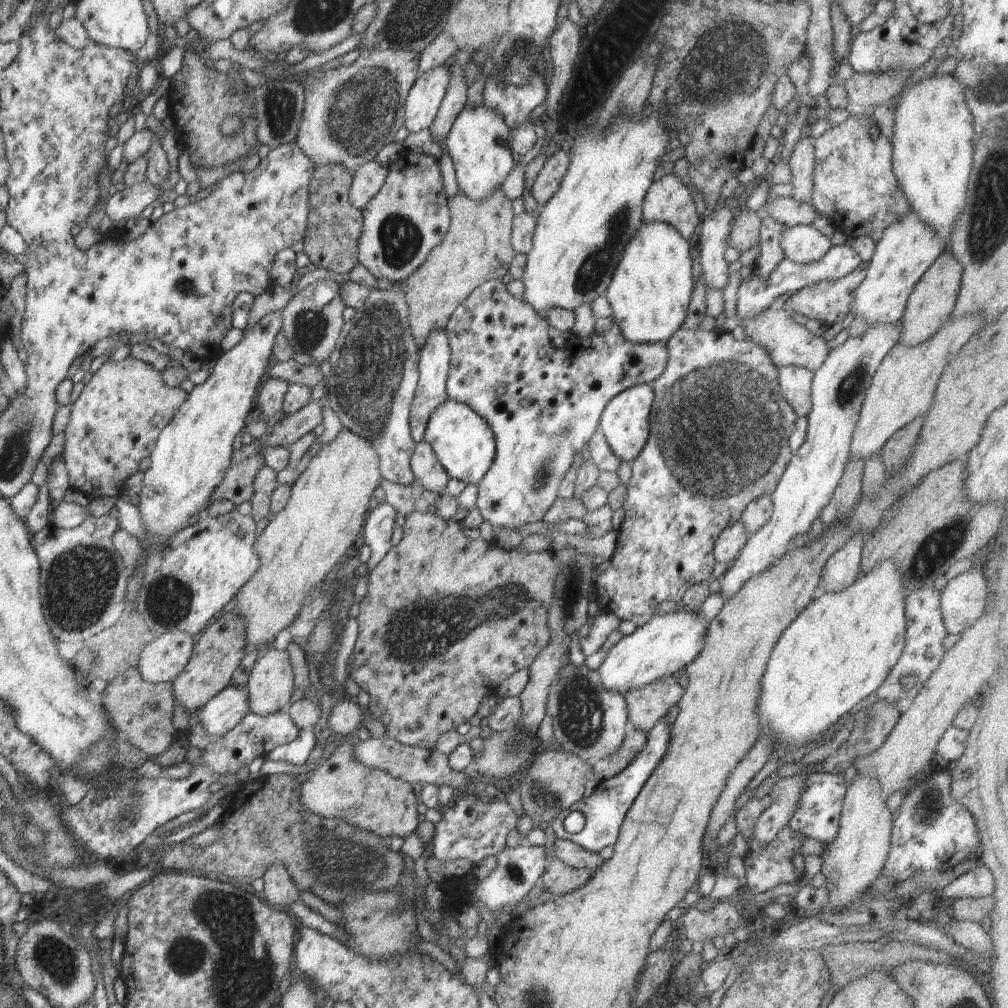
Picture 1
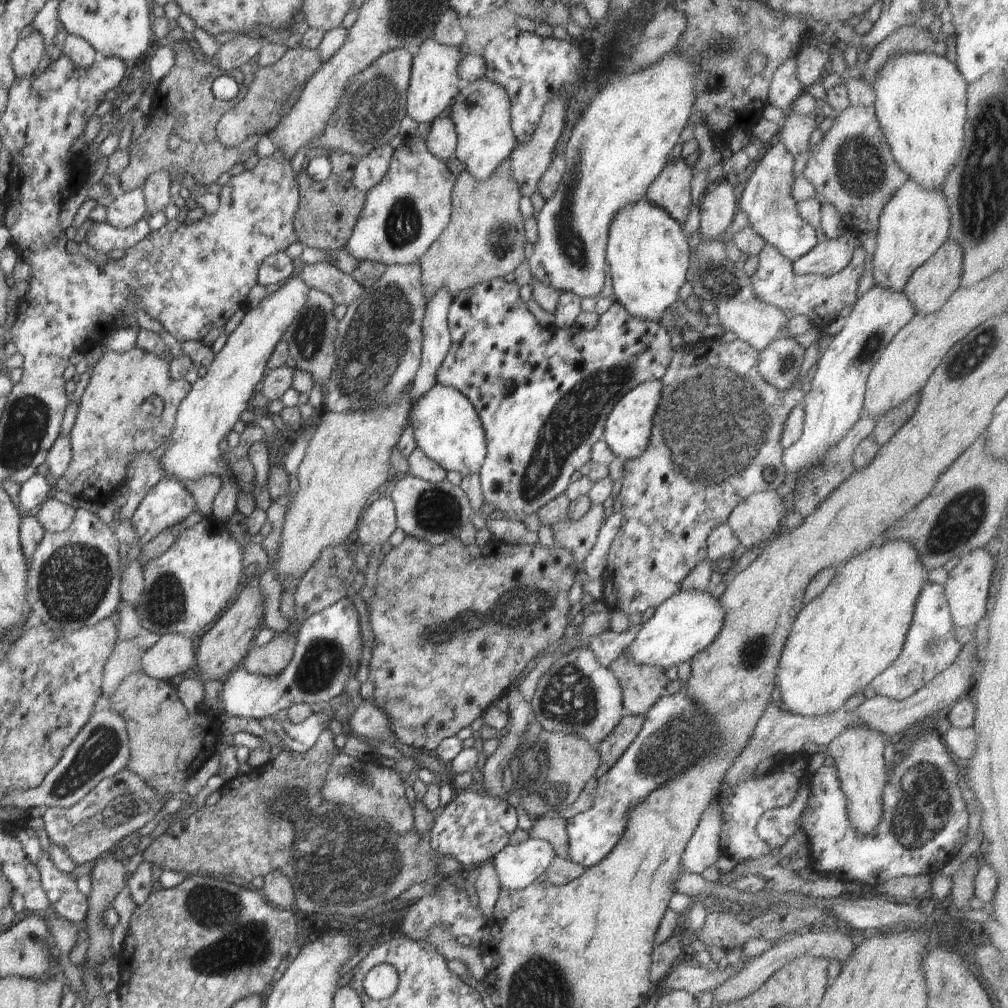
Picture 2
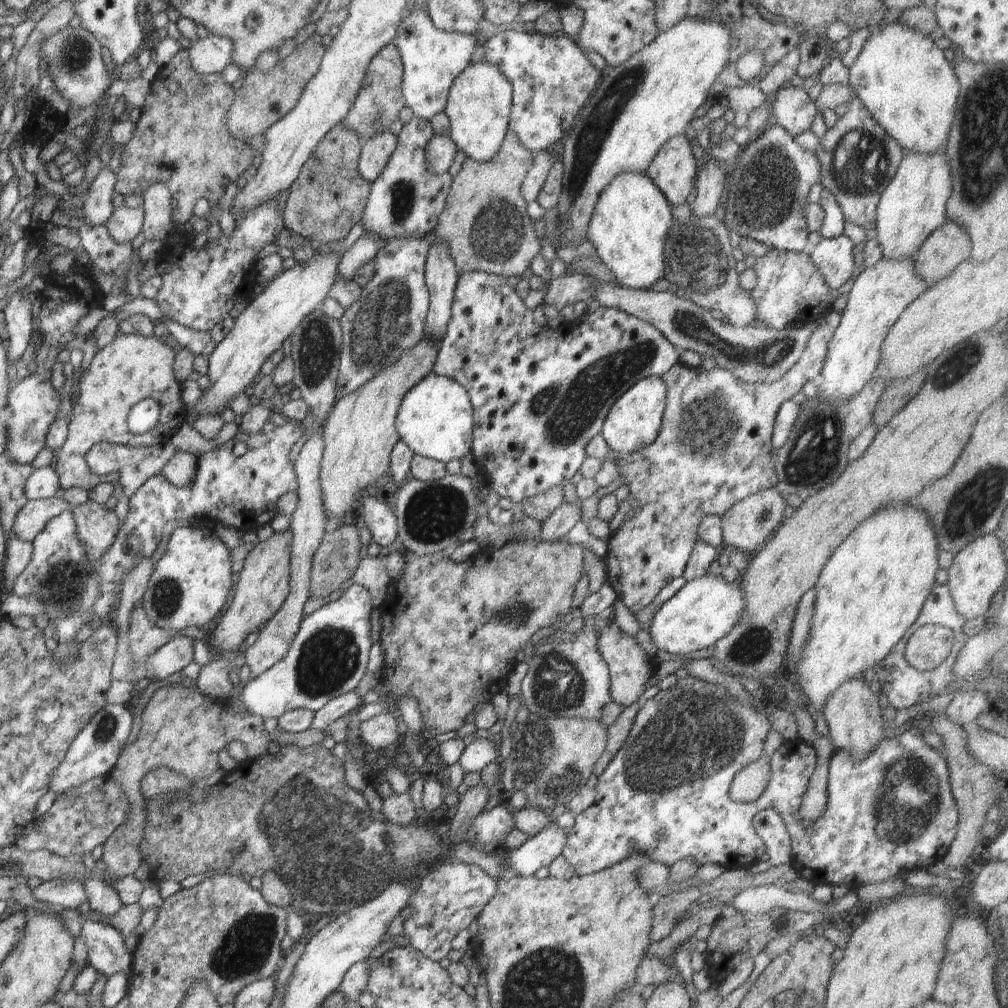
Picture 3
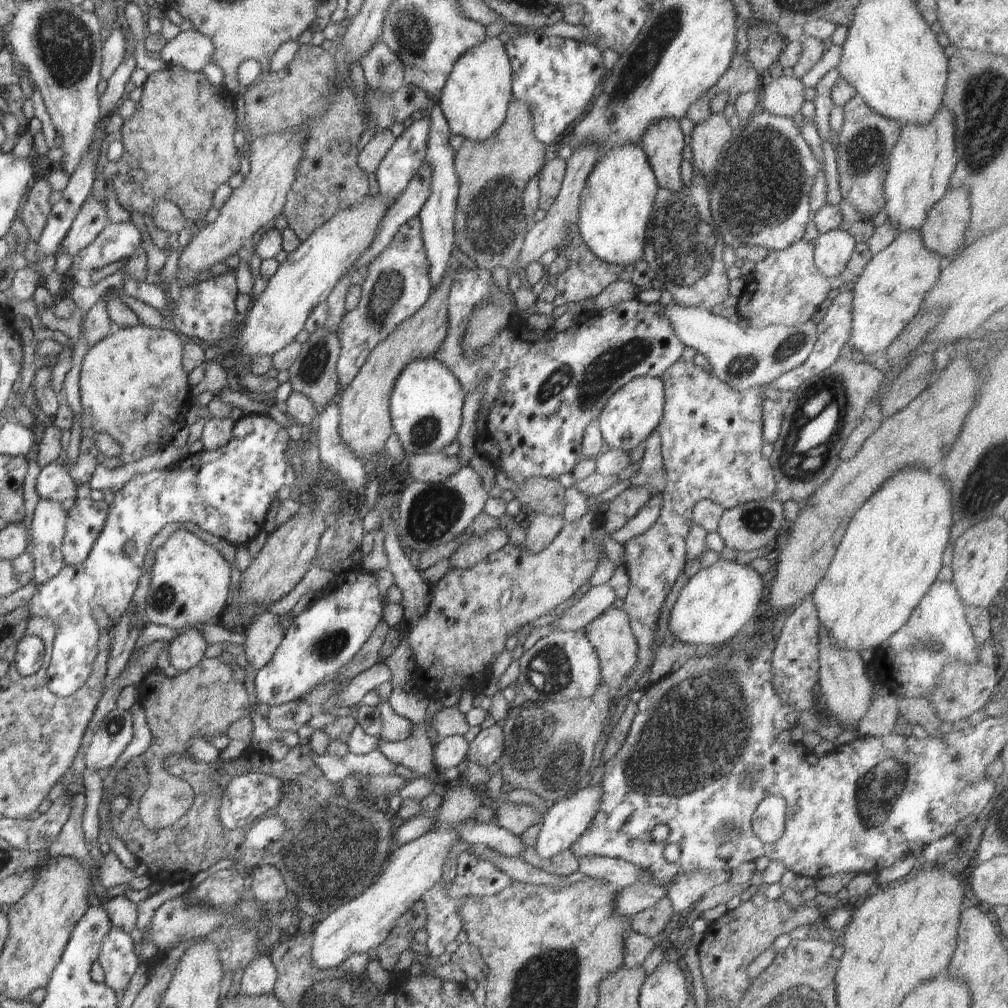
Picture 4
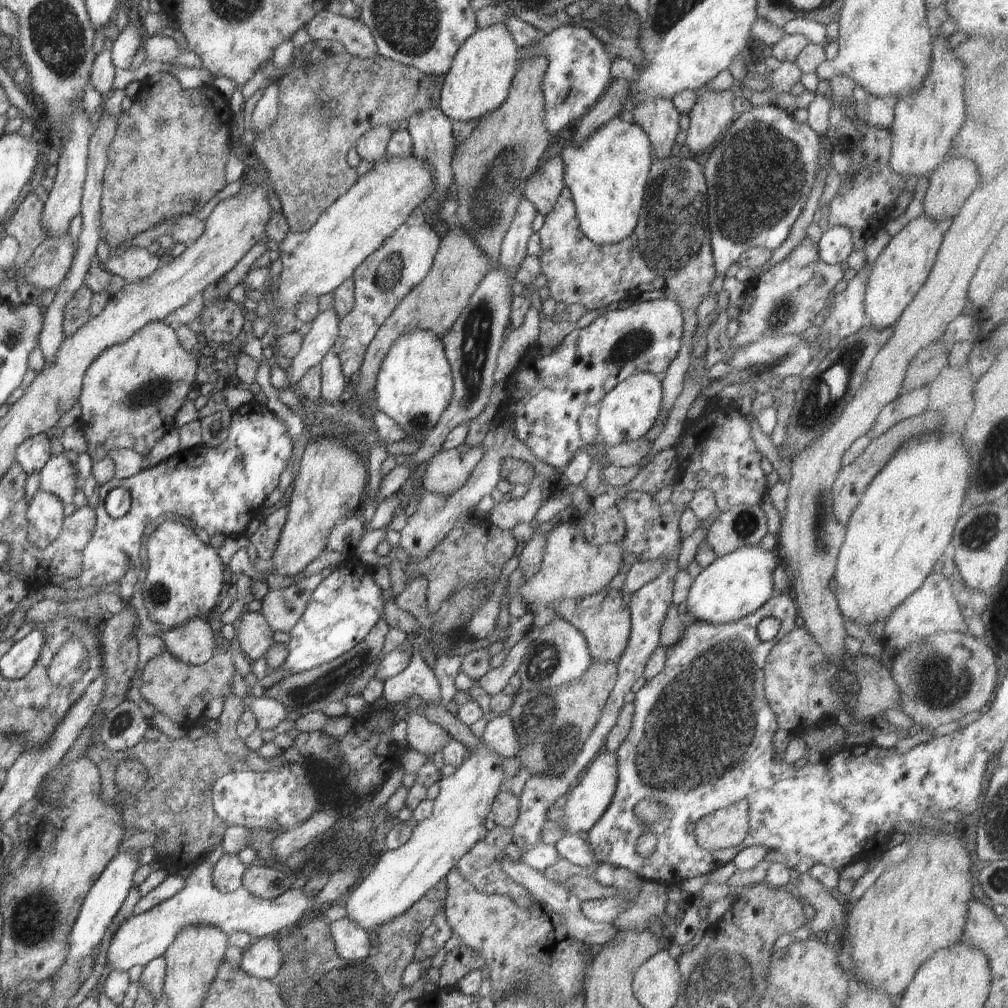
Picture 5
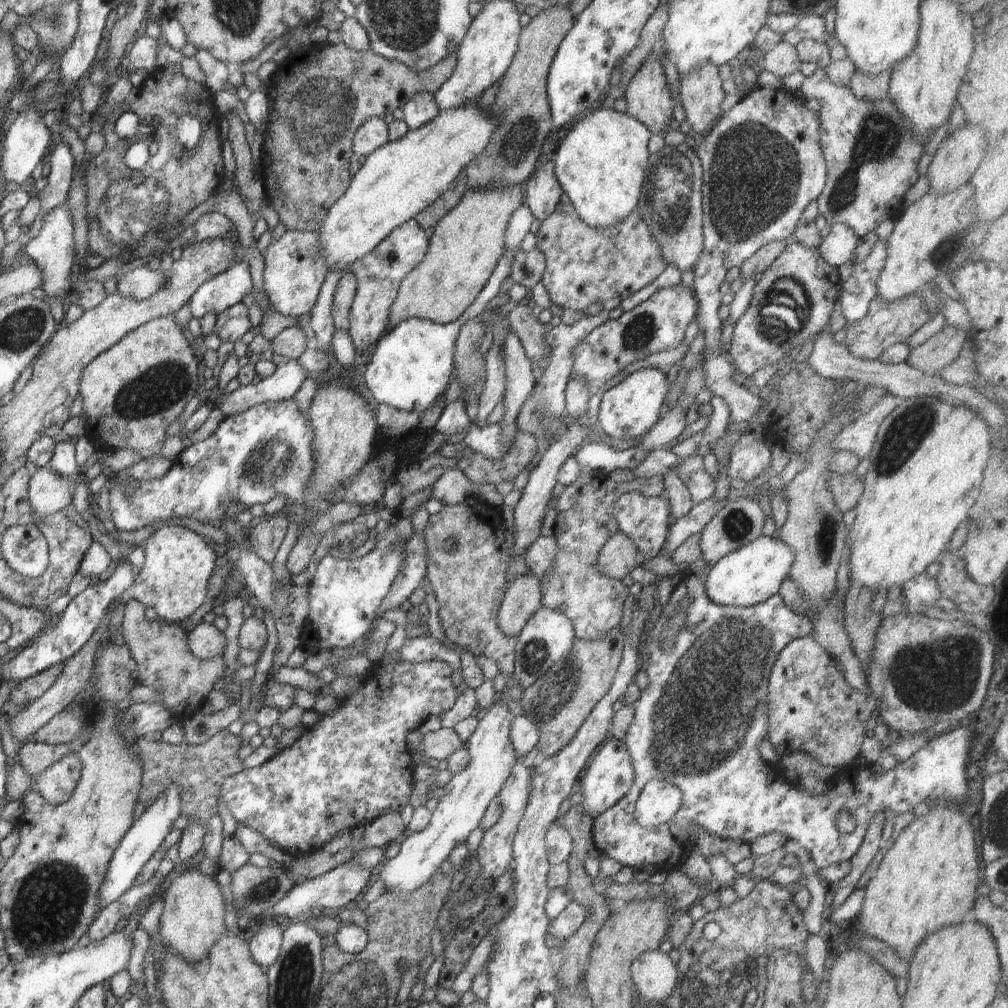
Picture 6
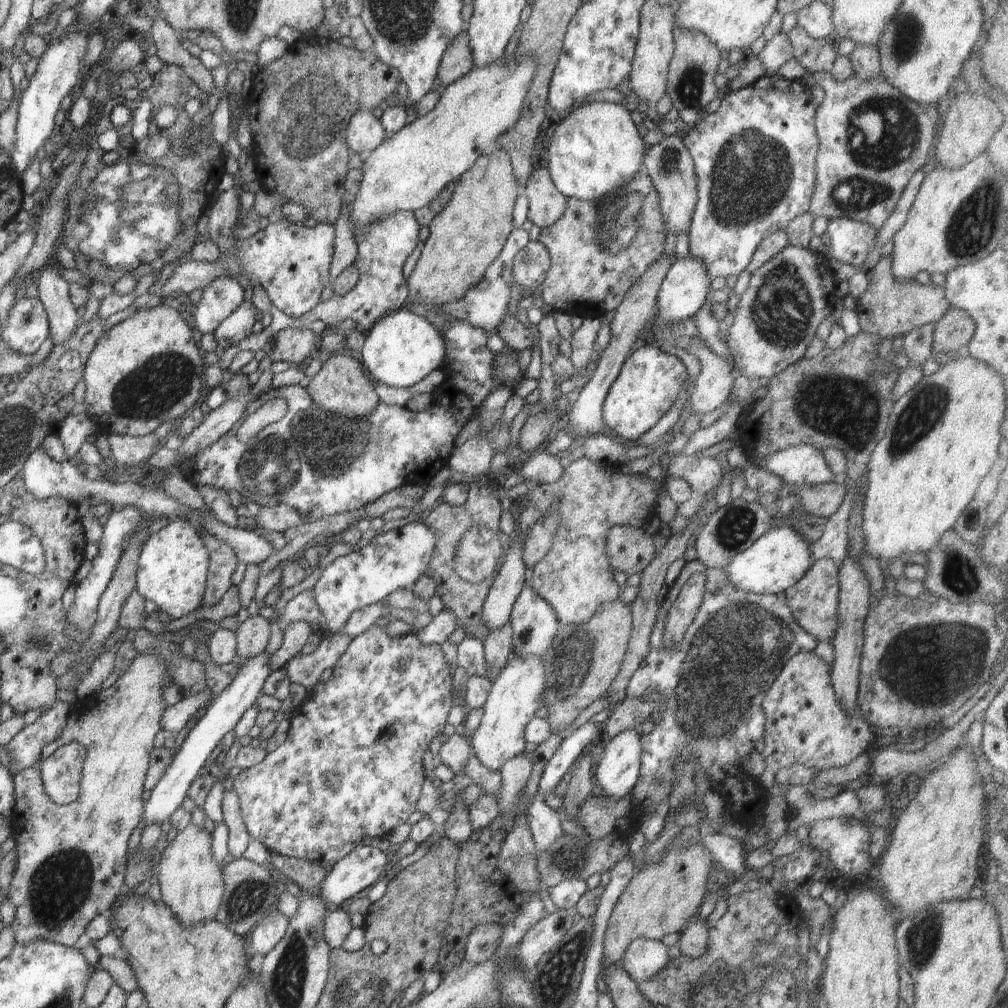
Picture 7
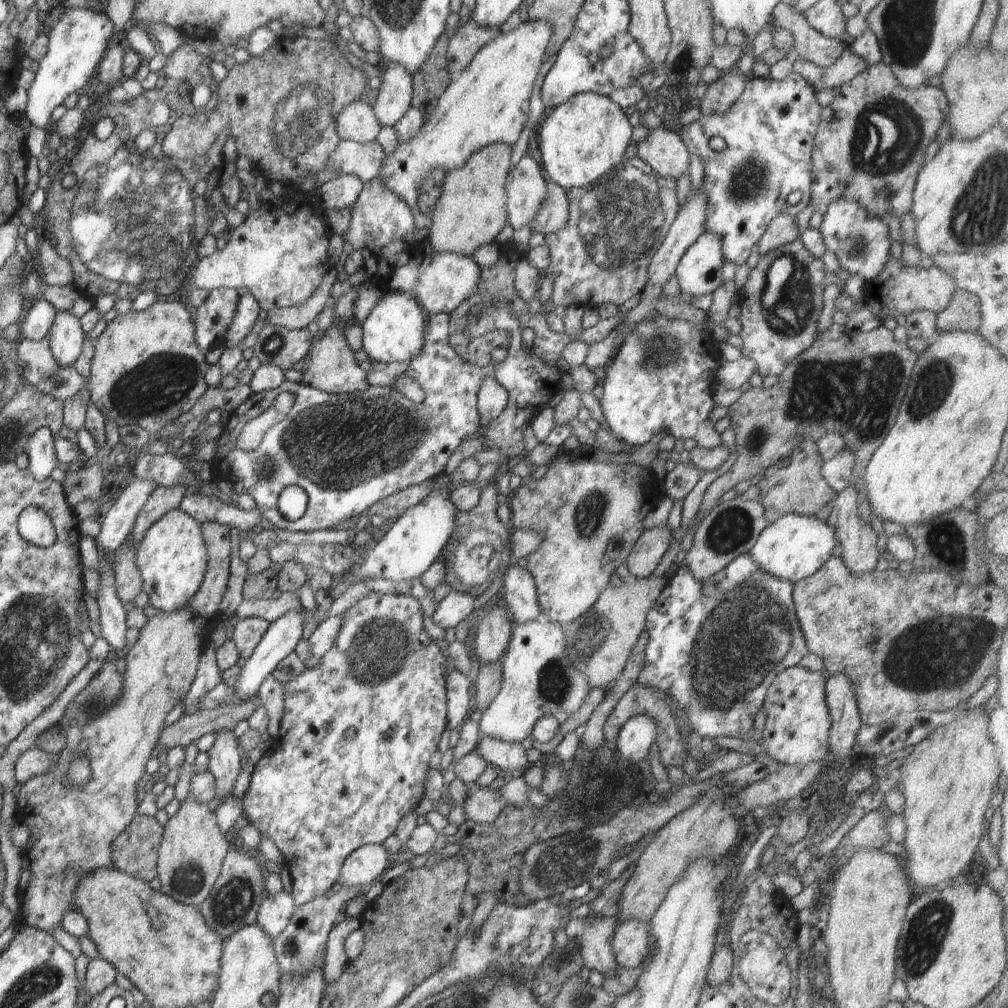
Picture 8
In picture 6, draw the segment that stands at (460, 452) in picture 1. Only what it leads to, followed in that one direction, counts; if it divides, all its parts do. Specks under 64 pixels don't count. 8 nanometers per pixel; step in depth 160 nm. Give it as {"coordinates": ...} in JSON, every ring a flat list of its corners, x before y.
{"coordinates":[[505,249,476,300,455,321,440,324,414,317,380,335,364,358,366,384,379,404,386,403,406,412,416,411,421,416,423,410,443,397,454,376,458,333,466,321,481,317,488,303,500,292,502,283,511,274,515,253]]}

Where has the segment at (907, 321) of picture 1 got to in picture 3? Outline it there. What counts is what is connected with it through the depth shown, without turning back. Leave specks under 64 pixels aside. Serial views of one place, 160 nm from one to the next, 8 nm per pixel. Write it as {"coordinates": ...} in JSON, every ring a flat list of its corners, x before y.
{"coordinates":[[946,220,940,225,940,228,934,230,928,235,928,238,920,245,919,251,915,252,915,271,916,274,927,282,930,287,936,281,949,275,952,268,956,268,962,260,970,256,972,244,970,244,969,234,958,223]]}

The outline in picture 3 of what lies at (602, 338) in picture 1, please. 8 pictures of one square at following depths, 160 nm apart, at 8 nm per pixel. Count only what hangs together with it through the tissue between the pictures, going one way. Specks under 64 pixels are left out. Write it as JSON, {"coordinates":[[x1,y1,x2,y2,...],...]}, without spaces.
{"coordinates":[[468,271,457,275,457,283,452,299,451,315,445,335,439,342,437,359,433,364,432,373,445,376,461,384,467,391,473,406,473,431,472,448,474,462,479,466,490,492,495,492,503,498,509,498,517,507,525,498,530,498,547,488,566,486,572,480,572,476,580,470,584,459,587,457,586,445,594,436,602,430,607,414,612,405,633,384,648,377,661,377,677,363,677,352,674,345,649,322,640,320,628,313,619,311,614,307,599,306,592,313,584,313,578,321,562,322,557,328,549,328,547,325,539,326,534,323,533,311,525,305,525,299,508,285,507,278,500,275,488,274,484,271]]}

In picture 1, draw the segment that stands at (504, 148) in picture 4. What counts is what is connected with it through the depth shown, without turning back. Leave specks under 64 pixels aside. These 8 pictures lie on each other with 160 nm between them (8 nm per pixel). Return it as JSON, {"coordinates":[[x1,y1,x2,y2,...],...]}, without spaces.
{"coordinates":[[501,186,479,201,472,200,462,189,447,199,451,212,448,232,428,253,426,260,404,280,410,328,419,350,432,331,445,330,449,316,475,288,502,279,516,256,511,243,515,214]]}

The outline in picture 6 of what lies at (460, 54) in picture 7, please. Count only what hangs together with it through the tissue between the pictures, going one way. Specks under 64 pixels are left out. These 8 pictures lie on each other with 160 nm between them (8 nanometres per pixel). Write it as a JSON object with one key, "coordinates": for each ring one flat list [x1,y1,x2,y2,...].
{"coordinates":[[328,42,312,43,306,46,297,47,291,51,286,60,279,63,274,74,269,78,267,85,268,108,271,109,269,119,266,122,266,130,263,132,262,144,262,165,261,165,261,181,265,188,266,200,276,212,278,212,279,220,282,221,287,230,297,231,320,231,328,210,336,204,336,201,348,190,351,183,352,174,349,171,349,162,351,155,354,154,353,136,357,128,364,124,369,118,384,117,384,114,392,113,396,108,401,107,408,102,416,92,430,92,434,94,451,76,454,74,457,65,457,56,455,53,447,54,439,63,433,67,415,73,412,69,404,66,397,60,390,60,376,54,371,48,367,51,355,51,344,43,332,45]]}

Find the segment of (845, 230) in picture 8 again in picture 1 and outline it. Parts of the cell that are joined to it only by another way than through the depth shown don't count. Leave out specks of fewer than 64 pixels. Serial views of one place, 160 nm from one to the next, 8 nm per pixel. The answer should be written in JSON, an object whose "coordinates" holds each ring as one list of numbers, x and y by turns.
{"coordinates":[[847,243,830,247,829,251,825,252,819,261,810,264,795,263,784,258,769,277,760,277,756,274,751,280,742,281,737,291,736,314,738,314,738,317,752,318,772,305,781,303,788,294,809,288,814,283,821,283,823,280,833,281,849,275,860,266,862,261,860,255]]}

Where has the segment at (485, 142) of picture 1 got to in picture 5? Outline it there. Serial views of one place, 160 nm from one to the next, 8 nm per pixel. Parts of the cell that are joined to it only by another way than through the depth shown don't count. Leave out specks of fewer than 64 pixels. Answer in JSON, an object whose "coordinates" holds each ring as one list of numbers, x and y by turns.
{"coordinates":[[503,22,492,24,489,27,476,27,476,32,473,32,472,36,469,36,460,45,460,50,455,54,451,67,444,74,439,109,448,118,458,120,458,122,479,121,485,114,496,110,506,100,520,57,520,48]]}

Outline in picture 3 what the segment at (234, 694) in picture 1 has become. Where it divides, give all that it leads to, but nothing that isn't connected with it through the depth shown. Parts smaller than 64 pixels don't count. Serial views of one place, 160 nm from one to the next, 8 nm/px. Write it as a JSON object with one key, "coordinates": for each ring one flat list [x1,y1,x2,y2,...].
{"coordinates":[[353,583,340,598,324,604,301,620,300,628,280,662,272,665,263,675,240,685,244,706,262,718,280,718,285,712,294,709,317,711,329,700,356,689,367,670,369,650,373,645,370,639,370,613,373,609,371,594,367,588]]}

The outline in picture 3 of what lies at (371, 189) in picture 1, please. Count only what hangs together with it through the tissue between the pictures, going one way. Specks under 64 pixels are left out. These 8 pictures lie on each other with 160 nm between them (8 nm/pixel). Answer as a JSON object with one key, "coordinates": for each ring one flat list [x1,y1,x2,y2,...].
{"coordinates":[[389,129,376,133,362,142,357,164,360,176,373,183,384,170,397,145,397,136]]}

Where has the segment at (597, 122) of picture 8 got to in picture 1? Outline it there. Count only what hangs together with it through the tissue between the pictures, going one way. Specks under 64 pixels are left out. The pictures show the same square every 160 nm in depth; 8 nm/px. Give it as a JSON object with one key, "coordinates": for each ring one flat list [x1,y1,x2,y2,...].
{"coordinates":[[643,220,637,228,636,234,628,241,628,244,625,244,623,255,613,272,604,295,613,310,614,321,618,322,628,340,635,343,660,341,666,344,668,339,682,326,693,290,690,242,671,224,660,221,649,223]]}

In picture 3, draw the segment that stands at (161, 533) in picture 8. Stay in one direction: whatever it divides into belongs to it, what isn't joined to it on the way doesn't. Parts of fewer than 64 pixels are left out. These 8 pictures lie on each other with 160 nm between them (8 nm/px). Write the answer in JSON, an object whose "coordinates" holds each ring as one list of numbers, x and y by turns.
{"coordinates":[[191,526,173,530,167,552,155,564,143,594,142,608,154,625,167,631,178,632,190,626,212,624,214,618,234,590,236,574,232,572,230,547,212,532,213,527,202,529]]}

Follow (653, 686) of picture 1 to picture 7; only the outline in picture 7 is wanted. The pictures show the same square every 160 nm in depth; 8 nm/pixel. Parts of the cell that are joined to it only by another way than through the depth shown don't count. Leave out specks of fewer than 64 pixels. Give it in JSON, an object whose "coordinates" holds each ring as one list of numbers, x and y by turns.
{"coordinates":[[583,457,565,468,562,478,556,484,540,483,522,498,522,506,520,506,520,510,516,511,516,518,522,528,531,528,536,525,546,513,557,515,558,526,556,526,553,545,548,555,544,556,540,560,540,564,534,568,530,586,538,596,554,608,554,612,560,618,563,626,580,626,584,622,590,622,602,604,612,604,614,600,619,599,622,588,614,580,614,571,608,564,606,554,608,530,614,526,632,526,642,529,644,518,649,514,654,514,657,510,658,491,662,488,665,486,660,484,659,479,626,474,621,470,619,464,608,462,608,460,592,462]]}

